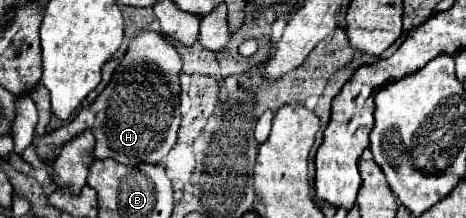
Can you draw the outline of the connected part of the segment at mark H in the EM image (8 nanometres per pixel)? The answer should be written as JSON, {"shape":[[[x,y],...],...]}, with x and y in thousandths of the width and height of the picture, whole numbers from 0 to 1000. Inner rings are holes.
{"shape":[[[307,128],[277,202],[268,257],[247,312],[238,376],[204,450],[204,468],[174,505],[157,560],[135,587],[97,615],[79,651],[79,706],[88,734],[114,688],[195,587],[204,615],[204,725],[242,725],[260,752],[350,752],[363,688],[376,670],[388,569],[388,303],[393,275],[376,211],[324,128]]]}

